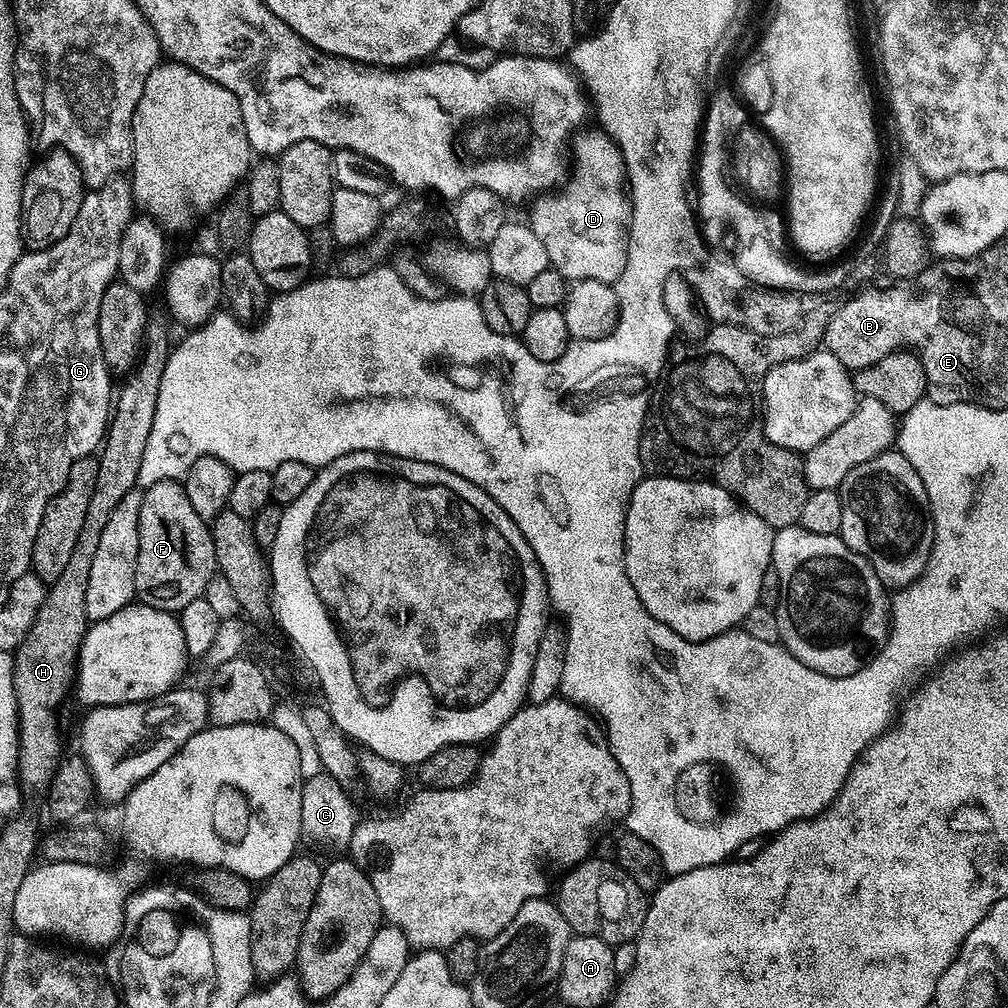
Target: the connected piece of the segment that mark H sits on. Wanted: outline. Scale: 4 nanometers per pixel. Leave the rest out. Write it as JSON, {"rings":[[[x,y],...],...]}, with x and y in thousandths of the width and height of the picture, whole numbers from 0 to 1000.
{"rings":[[[155,319],[148,320],[141,356],[129,375],[132,377],[120,387],[118,384],[113,393],[107,427],[97,448],[97,474],[93,477],[93,490],[89,490],[89,502],[85,502],[85,518],[81,518],[77,538],[69,549],[67,560],[62,564],[62,570],[45,586],[38,613],[34,613],[34,621],[30,621],[12,653],[20,732],[20,740],[16,743],[16,764],[19,777],[28,784],[47,783],[65,746],[63,730],[60,727],[60,701],[66,690],[72,689],[79,639],[89,622],[85,609],[85,577],[89,577],[89,562],[93,558],[93,549],[97,547],[97,534],[101,534],[101,522],[105,522],[109,510],[113,510],[113,502],[117,502],[117,498],[121,498],[121,494],[137,481],[141,450],[145,450],[145,438],[149,438],[168,348],[166,327]]]}

